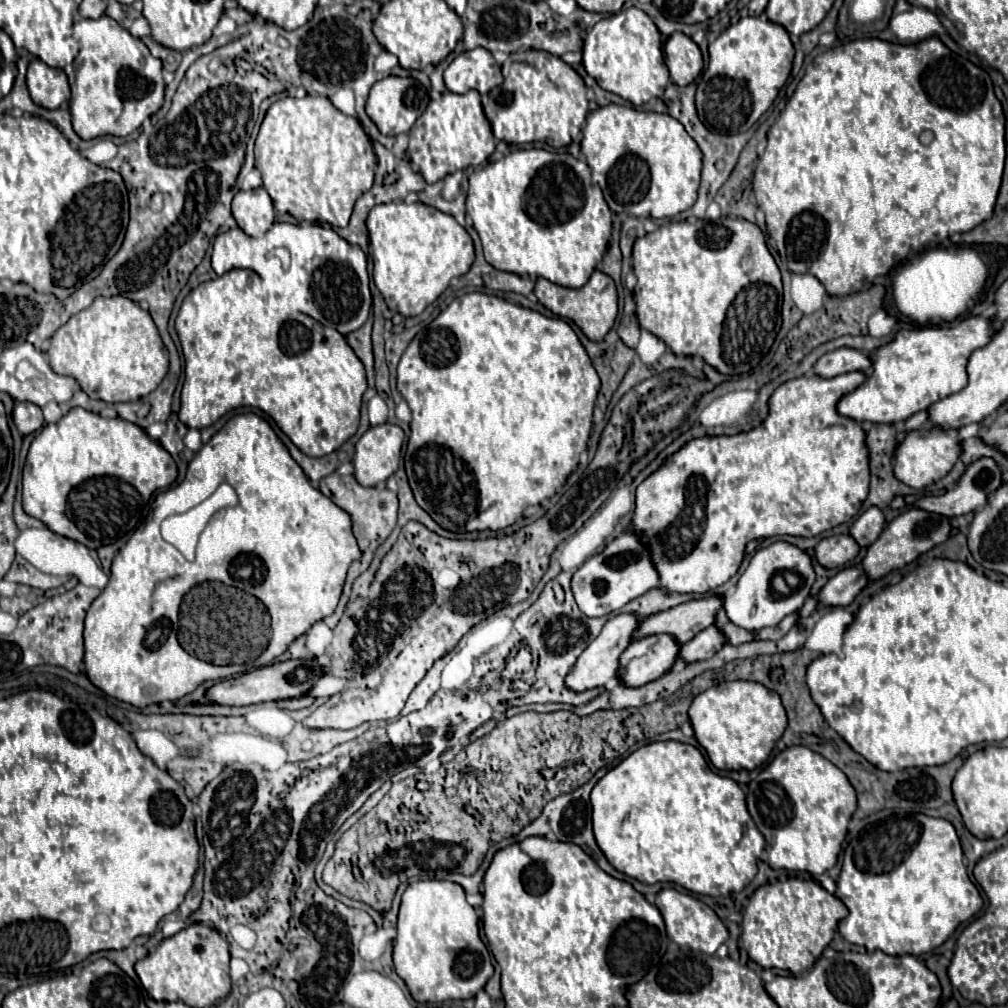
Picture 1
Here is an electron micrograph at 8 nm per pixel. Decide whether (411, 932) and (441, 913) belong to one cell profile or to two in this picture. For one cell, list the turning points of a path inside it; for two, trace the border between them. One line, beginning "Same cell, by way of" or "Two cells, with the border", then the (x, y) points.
Same cell, by way of (408, 928)

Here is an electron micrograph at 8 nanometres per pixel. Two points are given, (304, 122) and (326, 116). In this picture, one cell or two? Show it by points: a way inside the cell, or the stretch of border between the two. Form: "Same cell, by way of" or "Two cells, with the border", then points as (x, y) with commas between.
Same cell, by way of (316, 126)

